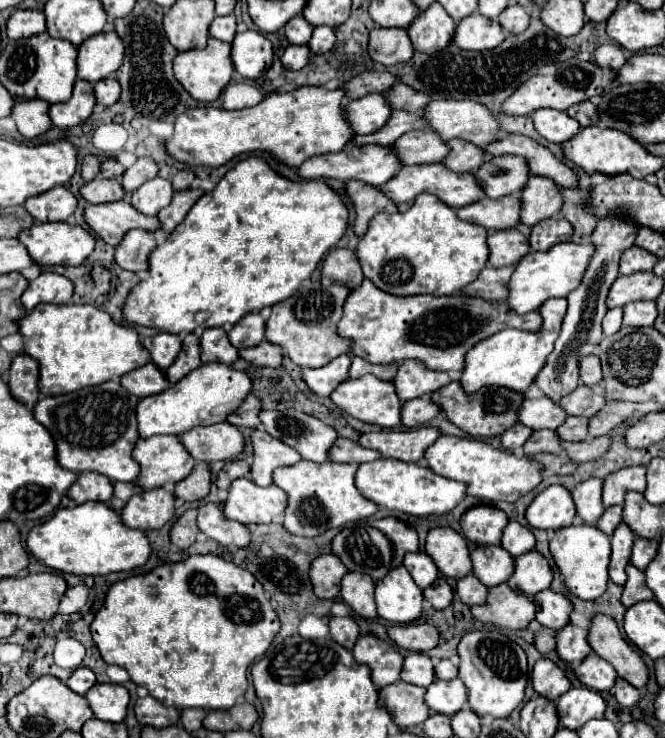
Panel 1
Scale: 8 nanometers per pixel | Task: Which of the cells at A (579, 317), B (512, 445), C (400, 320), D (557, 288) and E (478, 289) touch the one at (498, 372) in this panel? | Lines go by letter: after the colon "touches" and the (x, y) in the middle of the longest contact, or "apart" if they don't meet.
A: touches (554, 341)
B: apart
C: touches (504, 329)
D: touches (548, 299)
E: apart

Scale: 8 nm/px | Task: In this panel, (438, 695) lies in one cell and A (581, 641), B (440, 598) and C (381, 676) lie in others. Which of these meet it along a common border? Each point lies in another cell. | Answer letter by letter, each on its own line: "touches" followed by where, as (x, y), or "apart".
A: apart
B: apart
C: apart

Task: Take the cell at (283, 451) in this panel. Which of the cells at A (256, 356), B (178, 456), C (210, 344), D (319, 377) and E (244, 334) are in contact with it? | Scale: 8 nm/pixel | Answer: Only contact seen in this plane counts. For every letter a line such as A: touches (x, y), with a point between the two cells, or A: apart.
A: apart
B: apart
C: apart
D: apart
E: apart

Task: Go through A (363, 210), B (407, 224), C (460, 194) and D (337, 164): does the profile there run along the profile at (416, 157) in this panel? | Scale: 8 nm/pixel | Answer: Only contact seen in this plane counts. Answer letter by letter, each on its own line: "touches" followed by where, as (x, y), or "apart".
A: apart
B: apart
C: touches (422, 163)
D: touches (396, 155)

